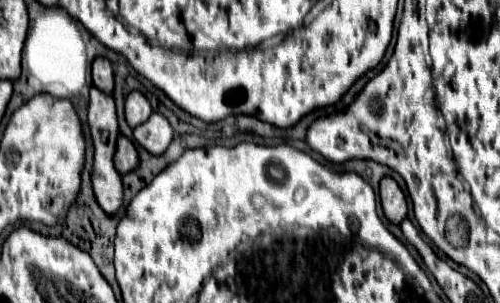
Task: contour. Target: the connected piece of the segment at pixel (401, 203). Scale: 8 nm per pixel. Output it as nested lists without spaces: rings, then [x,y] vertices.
[[[391,177],[381,179],[379,197],[381,197],[381,207],[383,207],[385,217],[393,225],[399,225],[407,217],[407,201],[405,201],[403,191],[399,189],[399,185]]]

